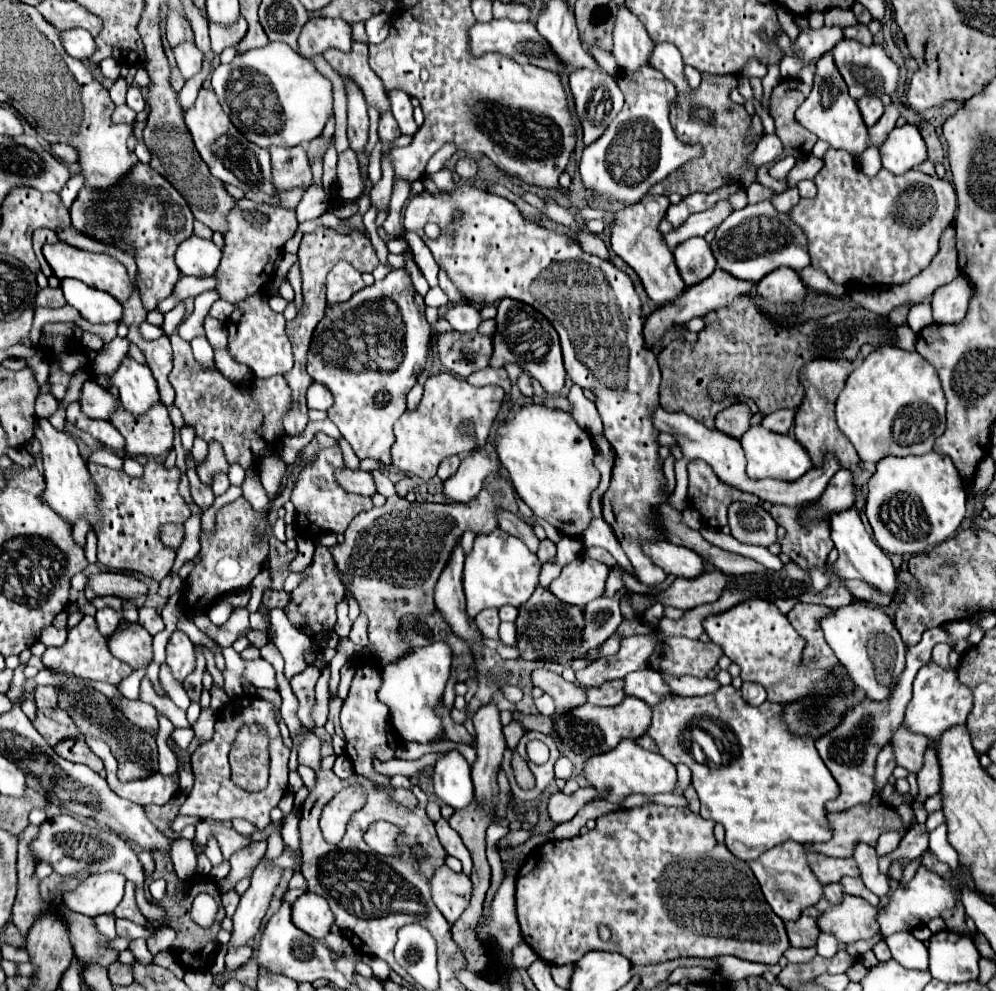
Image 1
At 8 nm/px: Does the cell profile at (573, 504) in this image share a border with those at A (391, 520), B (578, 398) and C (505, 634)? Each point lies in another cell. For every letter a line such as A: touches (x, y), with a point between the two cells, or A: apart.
A: touches (512, 486)
B: touches (580, 425)
C: apart

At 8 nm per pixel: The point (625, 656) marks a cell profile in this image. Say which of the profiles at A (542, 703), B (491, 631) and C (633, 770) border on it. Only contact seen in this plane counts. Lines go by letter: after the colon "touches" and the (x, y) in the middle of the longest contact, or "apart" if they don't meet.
A: apart
B: apart
C: apart

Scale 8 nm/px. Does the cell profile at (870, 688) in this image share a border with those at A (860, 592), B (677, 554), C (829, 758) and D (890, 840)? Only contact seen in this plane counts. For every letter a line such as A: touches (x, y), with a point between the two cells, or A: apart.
A: touches (871, 601)
B: apart
C: touches (894, 685)
D: apart

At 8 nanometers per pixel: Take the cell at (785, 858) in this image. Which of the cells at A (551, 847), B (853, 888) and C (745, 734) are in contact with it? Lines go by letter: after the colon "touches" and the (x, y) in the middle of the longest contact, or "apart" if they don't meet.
A: touches (763, 894)
B: apart
C: touches (778, 845)

